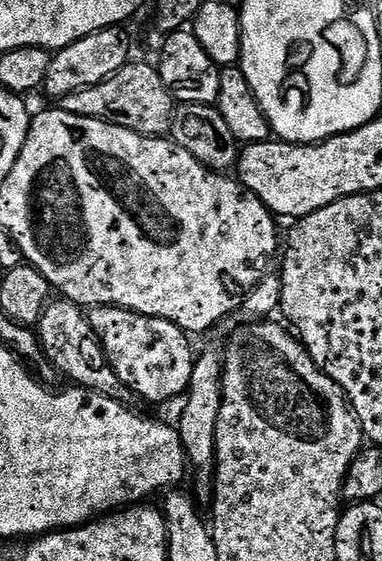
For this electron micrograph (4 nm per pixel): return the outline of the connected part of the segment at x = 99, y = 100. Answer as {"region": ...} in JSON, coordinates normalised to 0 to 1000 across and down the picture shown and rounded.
{"region":[[[359,109],[338,111],[280,144],[259,152],[238,152],[207,166],[186,166],[154,180],[157,196],[175,201],[267,212],[322,230],[343,230],[366,241],[403,244],[442,241],[455,189],[458,178],[445,169],[437,152],[427,152],[419,125],[403,114],[398,119],[390,112],[359,112]]]}

